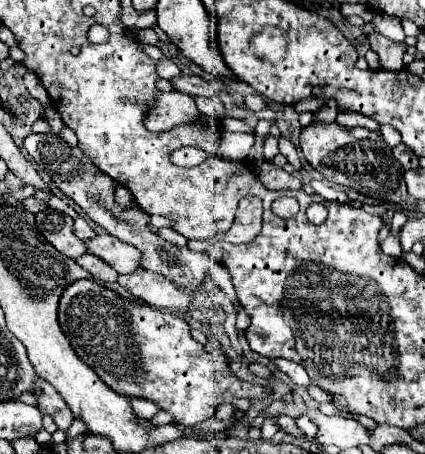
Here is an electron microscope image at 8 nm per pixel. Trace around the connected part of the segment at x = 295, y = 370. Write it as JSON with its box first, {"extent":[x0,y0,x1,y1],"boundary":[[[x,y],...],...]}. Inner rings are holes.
{"extent":[272,359,312,387],"boundary":[[[272,359],[276,363],[276,367],[280,371],[284,371],[296,385],[302,385],[302,387],[308,387],[312,385],[312,379],[308,377],[308,373],[298,365],[298,363],[292,363],[292,361],[286,361],[286,359]]]}

